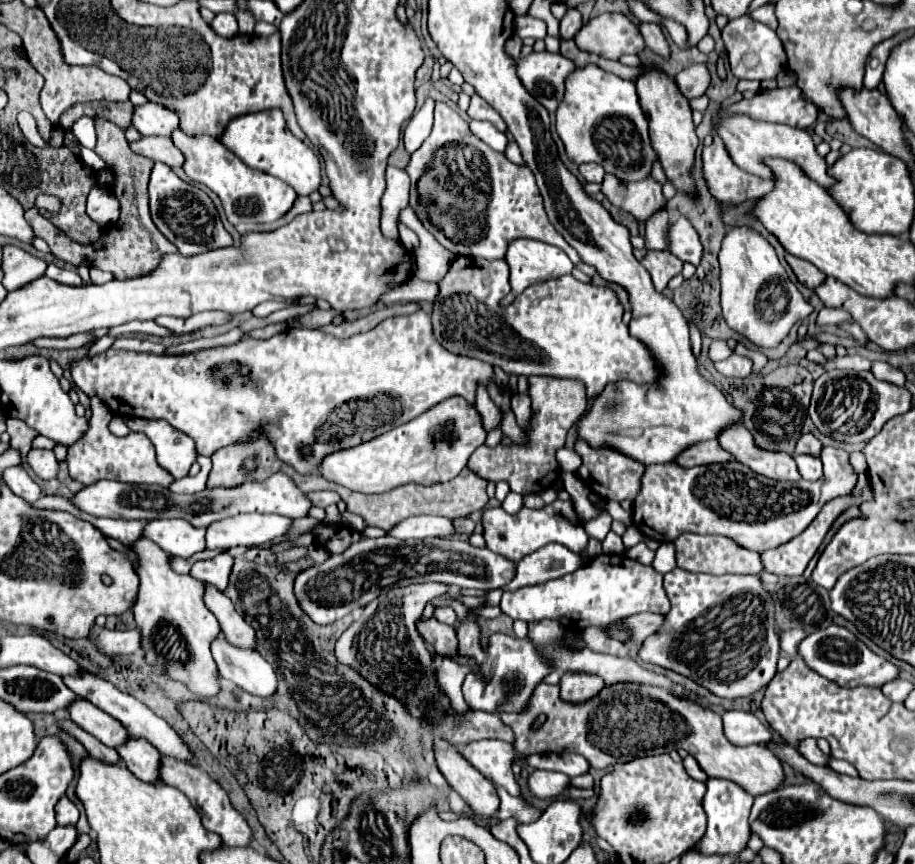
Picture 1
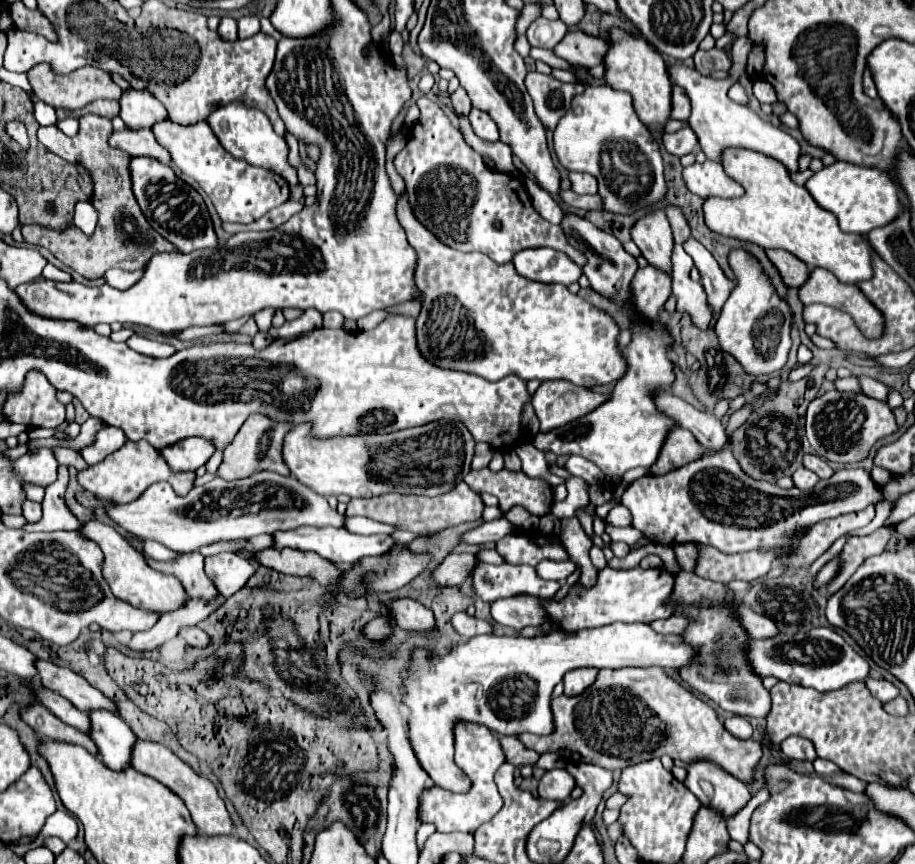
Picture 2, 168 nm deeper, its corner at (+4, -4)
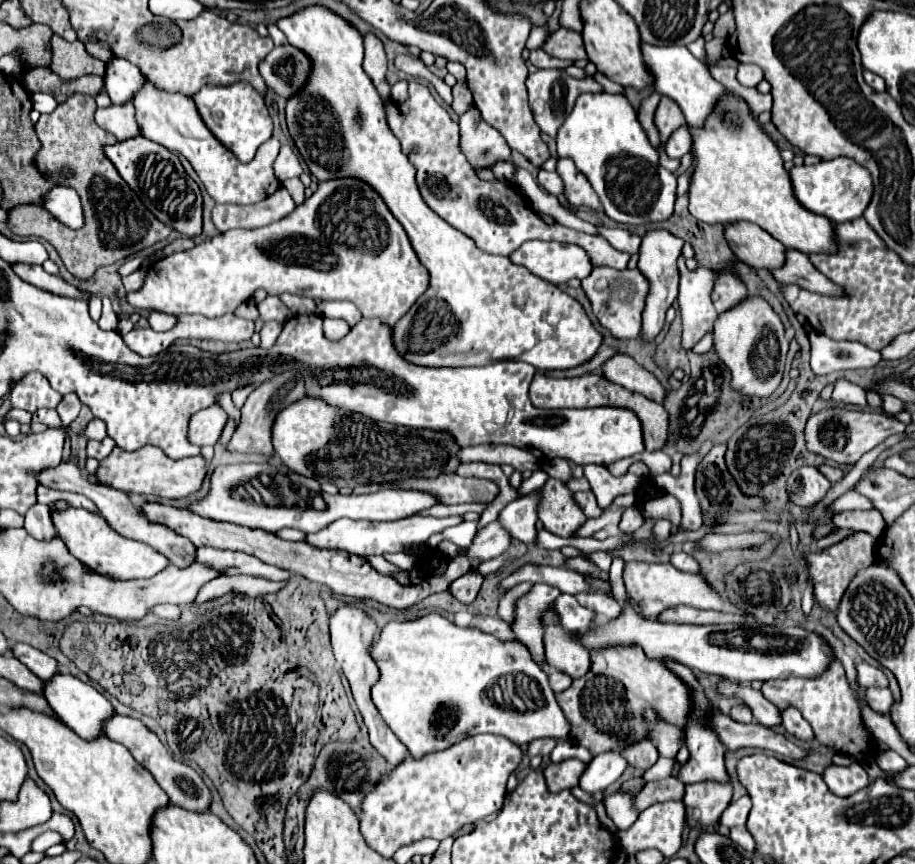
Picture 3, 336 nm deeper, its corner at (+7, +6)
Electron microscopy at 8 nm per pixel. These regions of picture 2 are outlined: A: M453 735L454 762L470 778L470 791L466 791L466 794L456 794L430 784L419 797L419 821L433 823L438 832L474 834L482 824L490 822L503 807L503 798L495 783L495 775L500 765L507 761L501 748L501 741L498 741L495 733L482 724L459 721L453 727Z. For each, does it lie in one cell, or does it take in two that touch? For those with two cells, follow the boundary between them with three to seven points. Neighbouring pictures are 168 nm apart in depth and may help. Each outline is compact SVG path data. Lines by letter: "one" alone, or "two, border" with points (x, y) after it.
A: one

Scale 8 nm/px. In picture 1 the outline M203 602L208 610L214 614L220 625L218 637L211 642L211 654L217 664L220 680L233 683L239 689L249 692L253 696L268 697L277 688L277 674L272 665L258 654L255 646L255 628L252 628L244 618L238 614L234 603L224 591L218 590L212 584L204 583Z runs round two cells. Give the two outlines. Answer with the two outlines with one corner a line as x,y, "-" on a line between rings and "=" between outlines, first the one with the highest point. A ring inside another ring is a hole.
204,583
203,602
208,610
214,614
230,644
238,647
255,646
255,628
252,628
244,618
238,614
234,603
224,591
218,590
212,584
=
221,631
210,645
220,680
233,683
253,696
268,697
277,688
277,674
272,665
250,647
230,644

